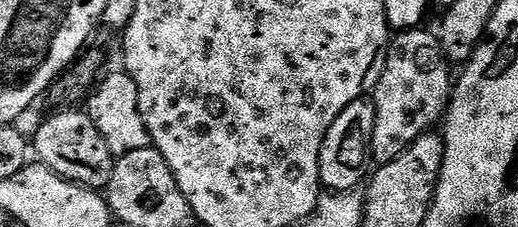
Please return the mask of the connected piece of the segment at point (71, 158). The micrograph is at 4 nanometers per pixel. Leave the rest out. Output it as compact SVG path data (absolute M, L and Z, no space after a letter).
M81 109L59 110L62 110L59 114L54 114L39 124L34 138L32 134L32 150L33 153L34 150L38 153L37 161L78 186L87 186L88 189L99 192L105 191L112 180L116 155L108 148L104 136L100 136L96 124L92 124L92 120Z

